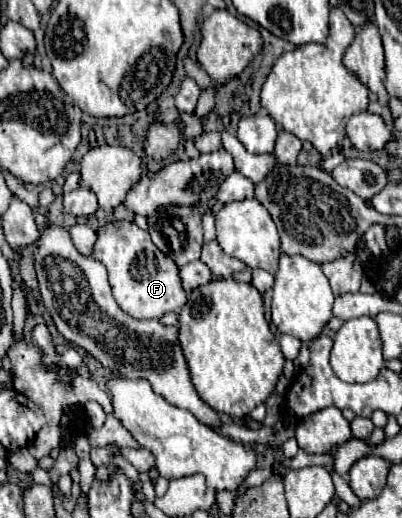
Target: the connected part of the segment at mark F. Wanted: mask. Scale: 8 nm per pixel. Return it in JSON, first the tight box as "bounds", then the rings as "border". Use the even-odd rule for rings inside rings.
{"bounds":[93,221,187,319],"border":[[[113,221],[113,223],[107,223],[105,227],[101,227],[97,231],[97,243],[93,247],[93,257],[107,267],[109,283],[111,283],[111,289],[113,289],[113,297],[115,297],[117,305],[125,313],[129,313],[131,317],[137,317],[137,319],[159,319],[159,317],[163,317],[169,311],[179,313],[181,307],[187,301],[187,293],[185,293],[185,289],[181,289],[179,267],[175,265],[175,261],[171,257],[165,257],[165,253],[161,253],[153,245],[153,241],[149,237],[149,231],[139,229],[133,221]]]}

